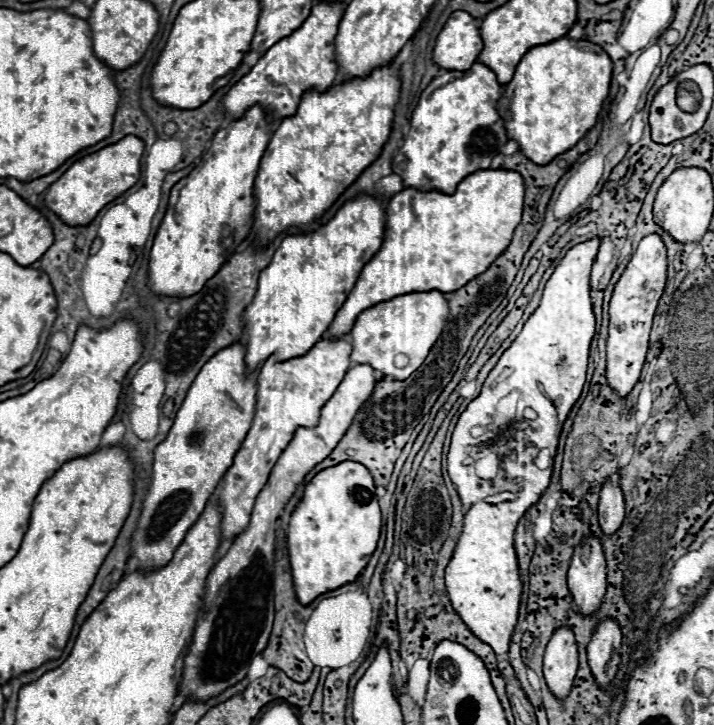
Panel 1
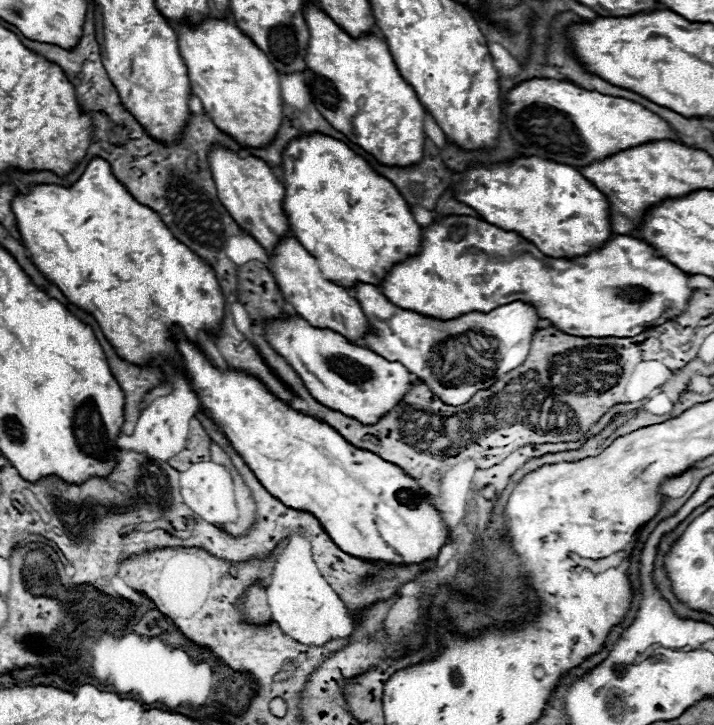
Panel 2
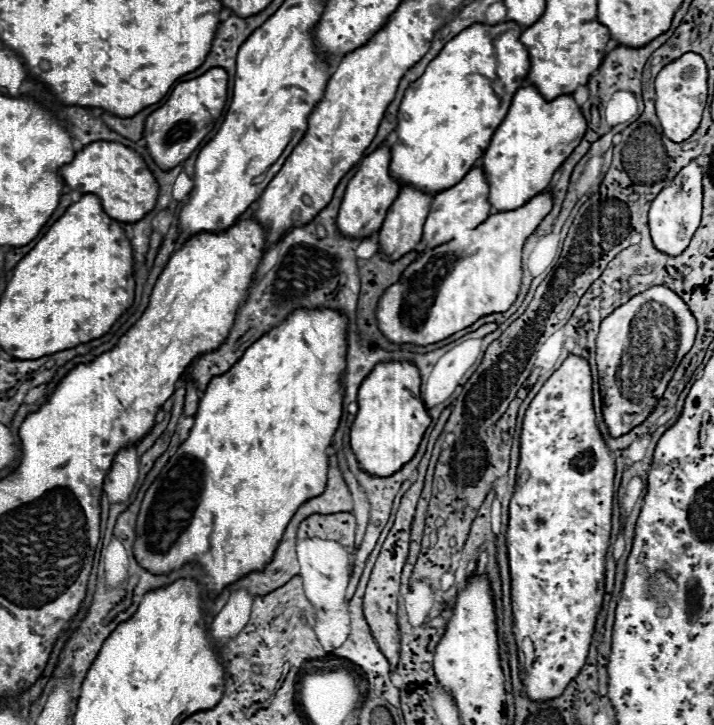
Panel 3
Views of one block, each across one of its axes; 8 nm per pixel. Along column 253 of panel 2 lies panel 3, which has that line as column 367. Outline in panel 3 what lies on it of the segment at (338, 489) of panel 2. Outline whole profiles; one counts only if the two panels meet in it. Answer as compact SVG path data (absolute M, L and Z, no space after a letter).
M378 362L358 390L358 414L350 430L350 444L360 468L374 476L394 474L416 454L430 426L420 398L420 372L414 362Z

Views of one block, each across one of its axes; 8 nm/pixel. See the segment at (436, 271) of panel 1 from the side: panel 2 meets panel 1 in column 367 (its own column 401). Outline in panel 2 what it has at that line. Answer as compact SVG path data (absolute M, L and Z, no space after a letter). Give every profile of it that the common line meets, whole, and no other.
M622 234L614 236L604 248L578 260L548 258L542 252L532 254L532 250L520 250L520 254L508 256L512 258L504 258L504 254L484 254L484 250L460 250L460 254L448 254L440 238L422 238L422 252L402 264L396 264L384 278L380 290L394 306L440 320L452 320L470 312L490 312L496 306L522 300L532 304L538 316L550 320L558 330L594 338L632 338L652 326L660 326L660 322L680 316L696 292L696 288L688 286L690 274L658 256L648 242Z

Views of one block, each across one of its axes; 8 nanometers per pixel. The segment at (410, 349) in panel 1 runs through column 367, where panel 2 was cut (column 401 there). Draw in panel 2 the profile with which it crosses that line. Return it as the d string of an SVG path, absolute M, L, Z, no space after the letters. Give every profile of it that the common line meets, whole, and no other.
M372 284L356 286L354 296L368 322L378 332L378 336L368 336L364 344L372 352L404 364L426 386L430 386L434 394L454 406L468 402L478 390L488 388L502 374L520 366L528 358L540 322L540 316L528 302L512 302L490 312L470 312L442 322L390 304Z

